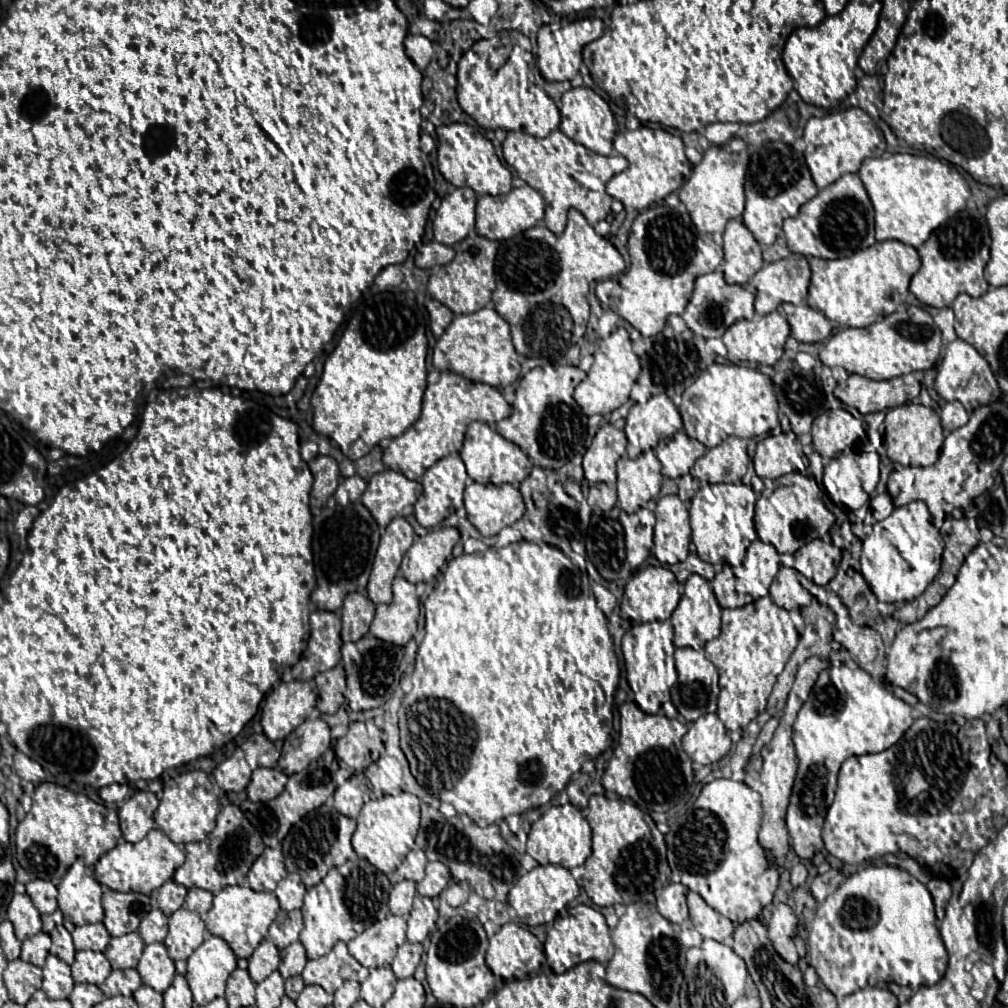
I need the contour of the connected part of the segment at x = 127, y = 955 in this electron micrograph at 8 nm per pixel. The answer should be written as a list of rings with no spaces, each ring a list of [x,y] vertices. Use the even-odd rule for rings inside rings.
[[[129,932],[119,938],[111,938],[111,942],[105,950],[105,956],[113,968],[121,968],[121,970],[135,968],[139,964],[143,946],[145,944],[143,944],[141,936],[137,932]]]

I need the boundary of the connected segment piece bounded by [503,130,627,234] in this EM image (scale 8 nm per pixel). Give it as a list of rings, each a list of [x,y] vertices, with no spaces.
[[[523,130],[507,132],[507,138],[503,140],[503,158],[511,168],[515,168],[521,180],[545,198],[545,226],[555,234],[565,230],[569,208],[577,208],[591,226],[605,220],[613,202],[613,198],[605,192],[605,184],[627,168],[627,160],[623,156],[595,154],[585,146],[575,144],[561,130],[553,130],[543,140],[529,136]]]

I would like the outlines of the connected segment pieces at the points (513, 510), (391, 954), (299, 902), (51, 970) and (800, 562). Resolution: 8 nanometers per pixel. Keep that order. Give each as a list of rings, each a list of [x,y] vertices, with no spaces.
[[[471,482],[465,488],[465,510],[481,536],[495,536],[525,514],[525,504],[521,492],[511,484],[485,486]]]
[[[389,912],[389,916],[385,920],[375,922],[373,926],[369,926],[367,930],[363,930],[359,936],[355,936],[353,940],[347,942],[351,956],[359,962],[359,970],[357,970],[357,980],[359,982],[359,1000],[361,998],[361,982],[367,980],[369,972],[373,968],[391,968],[393,970],[393,960],[397,954],[397,948],[409,942],[407,940],[407,916],[393,916],[393,912]]]
[[[285,874],[281,882],[275,884],[275,890],[262,890],[255,892],[273,892],[277,896],[277,902],[283,910],[297,910],[303,906],[303,898],[307,888],[303,886],[299,874]]]
[[[49,954],[47,962],[43,966],[43,986],[41,990],[47,994],[47,998],[69,998],[75,982],[71,978],[71,968],[61,962],[57,956]]]
[[[811,540],[803,548],[799,548],[793,554],[793,558],[795,558],[793,564],[795,570],[799,570],[803,576],[809,578],[809,564],[811,564],[813,582],[825,586],[837,572],[837,566],[841,562],[841,550],[823,540]]]

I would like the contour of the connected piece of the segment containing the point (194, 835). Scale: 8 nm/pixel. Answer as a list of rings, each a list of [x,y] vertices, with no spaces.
[[[193,770],[165,782],[159,808],[155,810],[155,822],[175,844],[201,842],[213,830],[220,807],[220,800],[213,792],[213,782],[209,776],[203,770]]]

